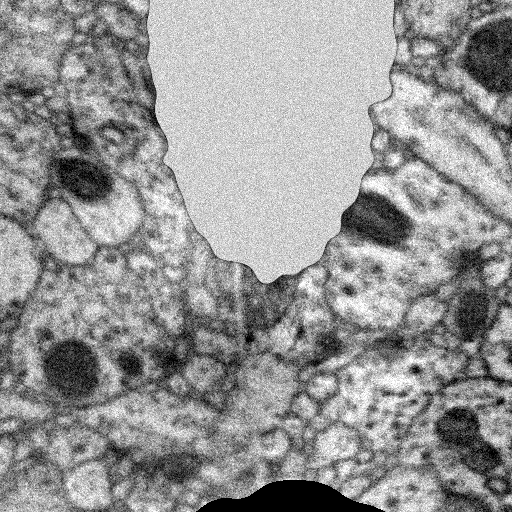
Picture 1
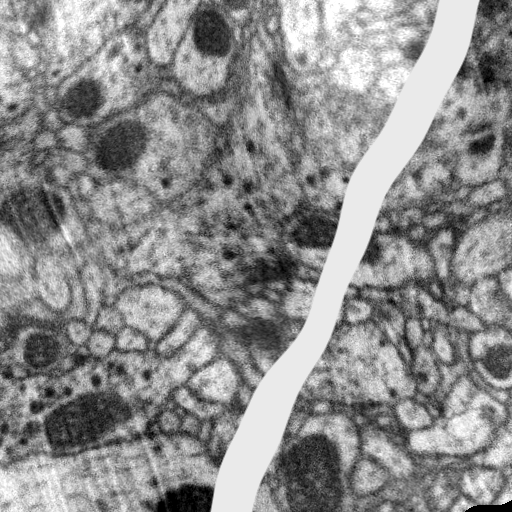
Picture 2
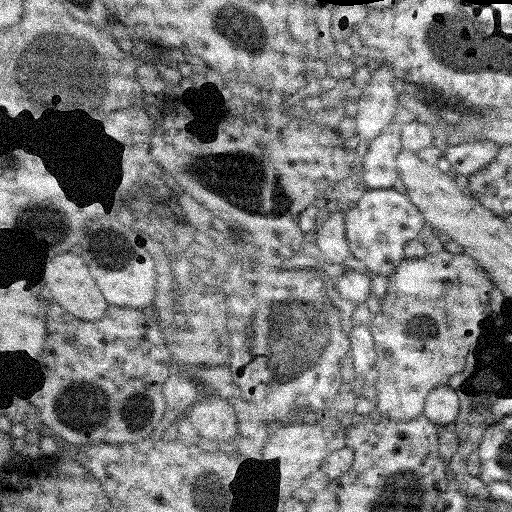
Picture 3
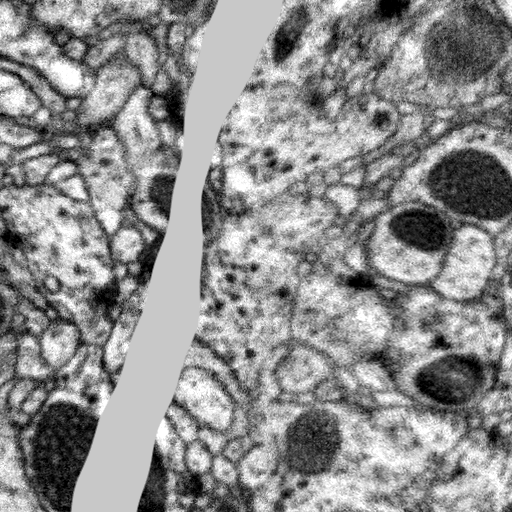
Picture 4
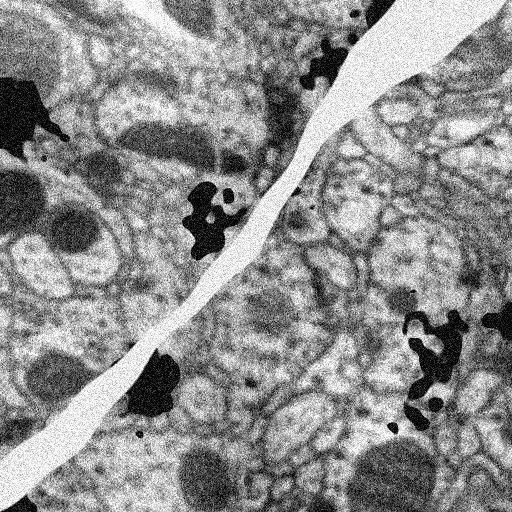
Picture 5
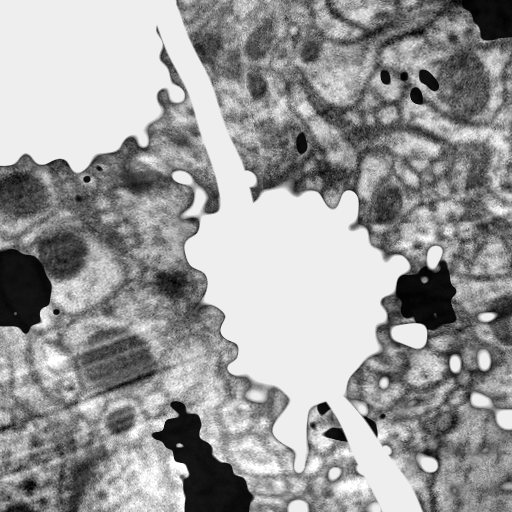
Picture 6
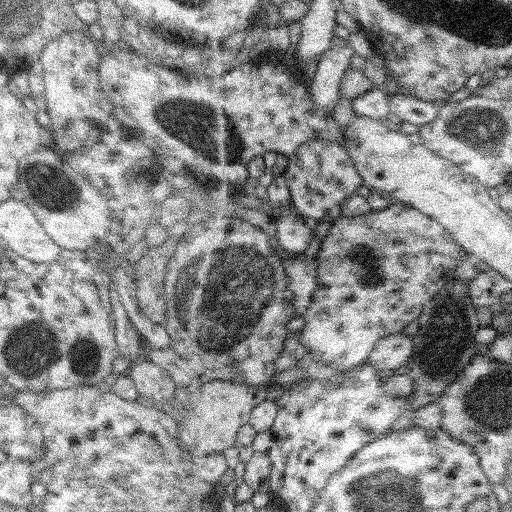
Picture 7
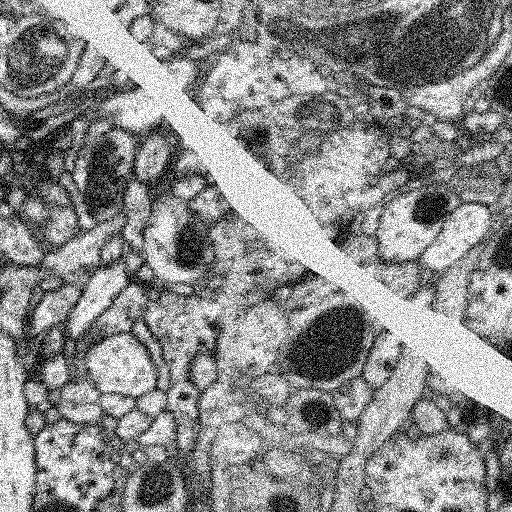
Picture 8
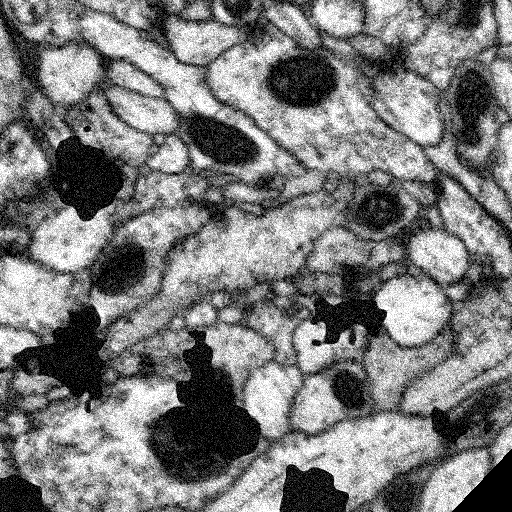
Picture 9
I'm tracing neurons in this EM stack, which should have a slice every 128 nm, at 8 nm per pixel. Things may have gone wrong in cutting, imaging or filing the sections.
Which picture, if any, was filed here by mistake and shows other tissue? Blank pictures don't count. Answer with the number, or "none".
9

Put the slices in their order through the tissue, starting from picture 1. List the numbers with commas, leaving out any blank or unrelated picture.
1, 7, 3, 5, 4, 2, 6, 8

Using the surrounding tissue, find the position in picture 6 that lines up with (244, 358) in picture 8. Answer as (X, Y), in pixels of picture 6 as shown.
(193, 370)

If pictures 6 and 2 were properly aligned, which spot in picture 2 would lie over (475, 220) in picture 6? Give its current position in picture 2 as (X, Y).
(410, 405)

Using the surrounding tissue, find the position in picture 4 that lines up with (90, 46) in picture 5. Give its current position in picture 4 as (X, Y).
(389, 44)

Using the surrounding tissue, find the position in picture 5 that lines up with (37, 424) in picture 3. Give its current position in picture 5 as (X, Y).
(2, 398)

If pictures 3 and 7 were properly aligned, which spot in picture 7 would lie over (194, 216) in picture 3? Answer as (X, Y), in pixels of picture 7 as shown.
(150, 160)

